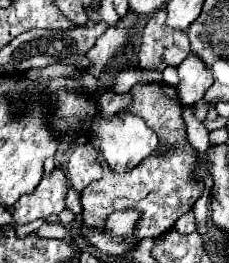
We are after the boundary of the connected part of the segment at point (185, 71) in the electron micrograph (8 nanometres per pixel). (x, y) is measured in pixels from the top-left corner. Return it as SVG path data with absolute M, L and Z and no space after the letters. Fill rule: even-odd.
M193 53L177 69L181 79L177 85L179 99L185 105L195 105L199 99L203 99L205 91L213 85L213 75L209 67Z

